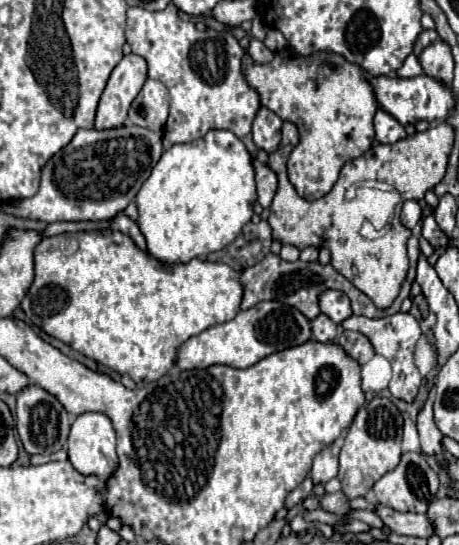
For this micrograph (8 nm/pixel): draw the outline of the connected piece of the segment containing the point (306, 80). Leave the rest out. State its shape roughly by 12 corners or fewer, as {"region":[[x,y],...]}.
{"region":[[331,51],[245,53],[261,105],[299,129],[287,173],[327,195],[371,149],[371,77]]}

